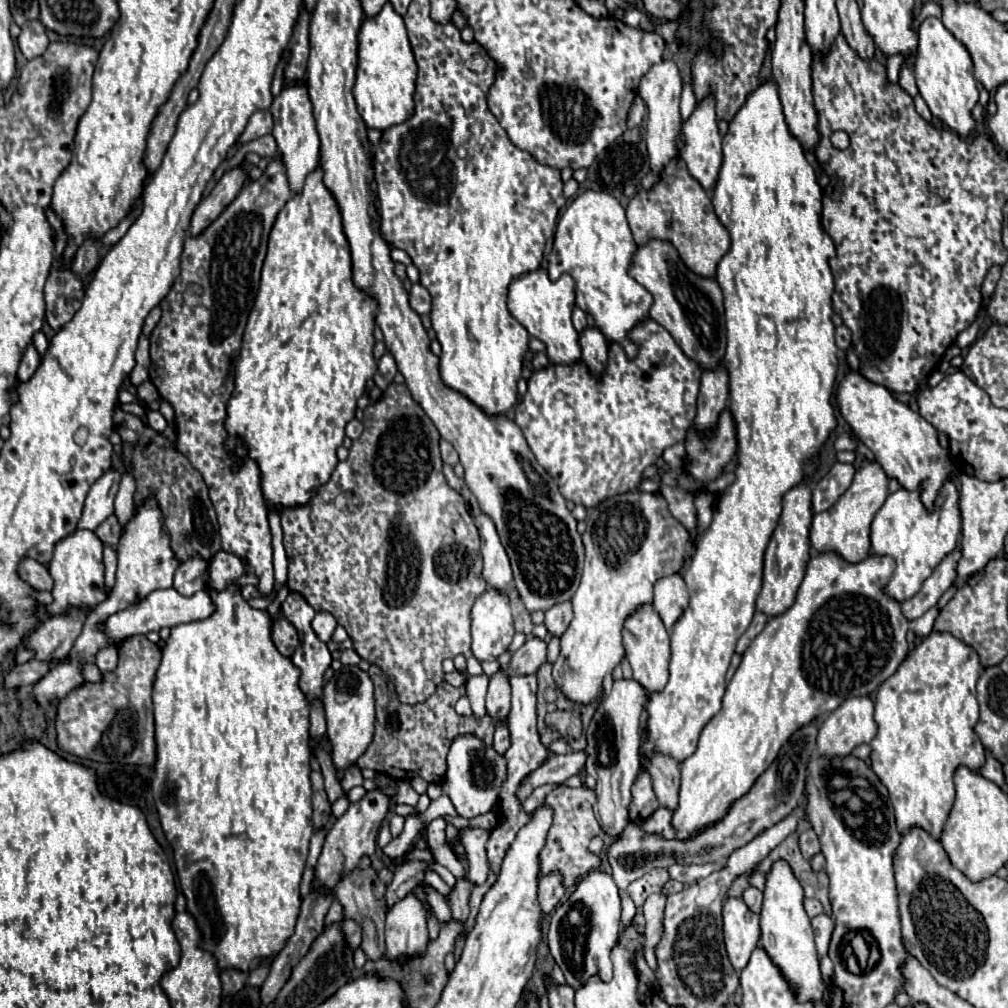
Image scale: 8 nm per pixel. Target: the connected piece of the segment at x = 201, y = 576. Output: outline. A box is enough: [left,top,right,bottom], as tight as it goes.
[173,557,209,595]

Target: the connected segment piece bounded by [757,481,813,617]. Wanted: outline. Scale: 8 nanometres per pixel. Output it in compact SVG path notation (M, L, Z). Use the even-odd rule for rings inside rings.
M803 481L803 485L791 489L783 497L783 513L779 525L769 541L765 551L765 573L763 573L763 589L757 597L757 611L767 617L777 617L785 613L795 603L795 589L799 589L799 581L803 581L803 573L807 569L807 561L811 559L809 549L809 527L811 527L811 485L813 481Z

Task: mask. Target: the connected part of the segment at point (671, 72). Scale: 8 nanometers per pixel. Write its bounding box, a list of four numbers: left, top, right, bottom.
[639,59,681,173]

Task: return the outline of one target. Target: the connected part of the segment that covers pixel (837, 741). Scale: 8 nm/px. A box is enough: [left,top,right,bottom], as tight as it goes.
[817,697,875,757]

